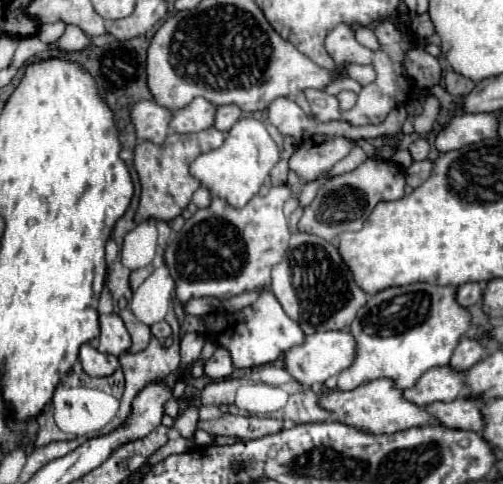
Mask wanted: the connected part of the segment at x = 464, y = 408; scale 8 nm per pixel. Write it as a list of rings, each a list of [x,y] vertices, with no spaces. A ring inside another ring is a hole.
[[[463,396],[447,404],[433,402],[425,406],[425,410],[429,410],[433,418],[437,418],[437,424],[449,426],[453,430],[477,430],[477,432],[481,432],[483,428],[481,408],[483,408],[483,402],[473,398],[463,398]]]

